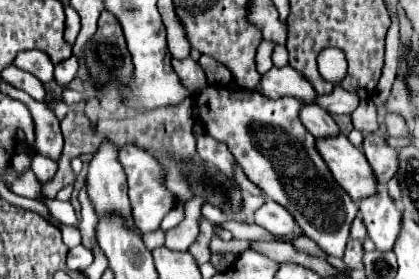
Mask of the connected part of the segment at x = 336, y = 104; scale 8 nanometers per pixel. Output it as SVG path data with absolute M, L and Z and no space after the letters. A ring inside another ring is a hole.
M336 87L336 91L332 91L330 95L316 97L312 103L320 105L330 115L350 115L358 107L358 95L352 95L342 87Z

